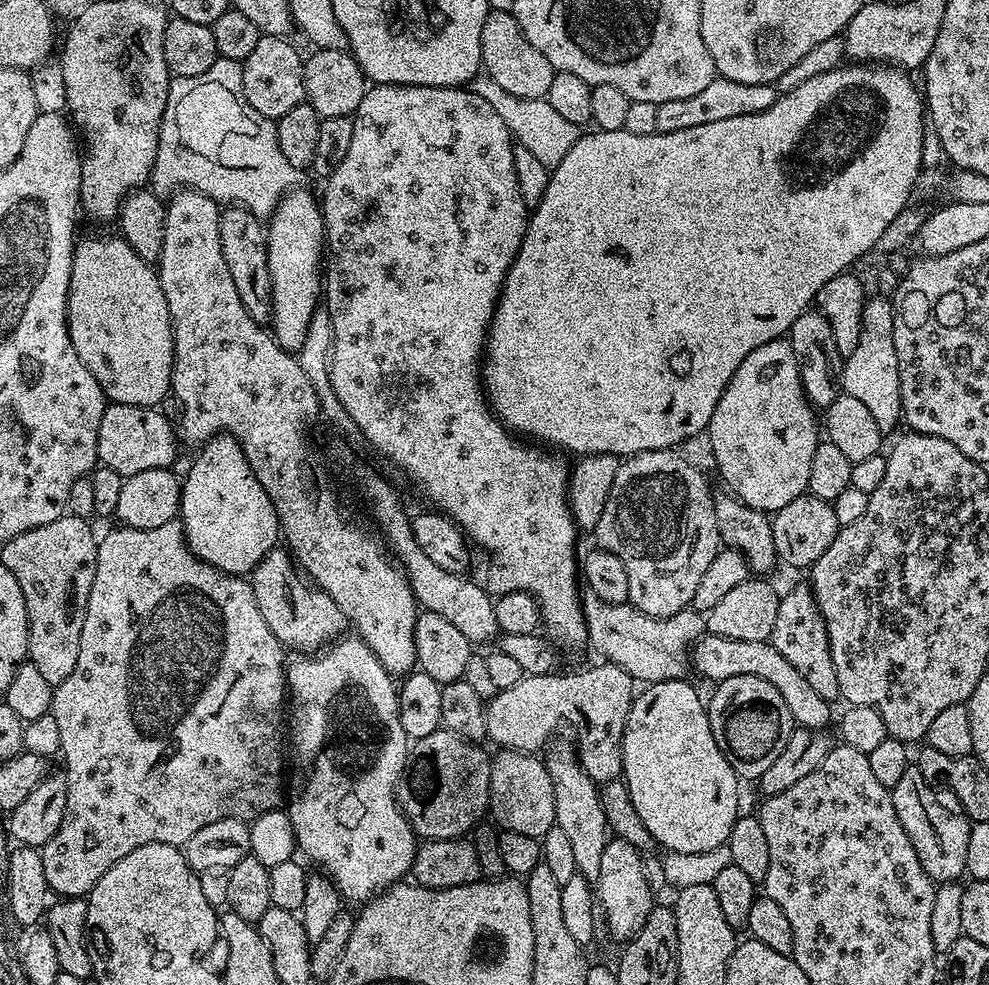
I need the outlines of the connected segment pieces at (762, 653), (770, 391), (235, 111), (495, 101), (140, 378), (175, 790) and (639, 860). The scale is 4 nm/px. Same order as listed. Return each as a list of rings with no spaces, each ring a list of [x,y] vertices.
[[[705,634],[692,645],[690,649],[690,664],[696,668],[711,682],[719,682],[726,678],[738,678],[739,676],[757,676],[762,682],[770,682],[782,698],[786,698],[786,706],[792,715],[793,725],[810,730],[824,730],[832,720],[833,705],[822,694],[818,694],[806,683],[806,678],[778,654],[778,650],[771,642],[745,642],[739,638],[722,638]]]
[[[791,339],[771,340],[746,354],[742,366],[738,366],[732,375],[731,382],[726,386],[710,418],[707,436],[712,456],[716,459],[716,468],[721,478],[728,483],[727,491],[746,506],[765,514],[774,514],[782,510],[786,502],[794,502],[794,498],[808,492],[810,461],[821,442],[822,428],[818,423],[817,409],[804,397],[800,359],[794,354]]]
[[[218,58],[206,74],[194,78],[175,77],[168,86],[168,105],[160,119],[158,150],[152,167],[151,192],[168,198],[177,189],[192,188],[217,202],[231,202],[261,218],[271,217],[287,192],[297,187],[298,170],[286,162],[278,146],[278,134],[273,121],[267,120],[244,97],[243,63]]]
[[[487,74],[477,75],[470,88],[478,94],[478,98],[494,106],[498,118],[506,122],[513,141],[519,147],[530,150],[541,160],[542,166],[546,166],[549,170],[556,168],[558,162],[562,162],[562,158],[570,154],[570,146],[574,146],[574,142],[582,135],[581,129],[574,122],[569,122],[554,111],[554,106],[550,106],[547,98],[543,100],[518,98],[514,94],[506,94],[506,90],[502,90],[502,86],[498,86],[498,82],[494,82],[494,78],[490,78]]]
[[[119,235],[81,239],[72,254],[72,273],[68,291],[68,329],[78,358],[94,374],[98,386],[113,404],[150,408],[169,395],[174,366],[174,334],[166,294],[162,294],[157,269],[147,264]]]
[[[179,519],[166,522],[166,526],[154,526],[153,528],[116,526],[113,532],[108,532],[105,536],[101,535],[99,537],[96,545],[94,586],[90,586],[90,598],[86,602],[86,618],[82,622],[82,638],[78,638],[78,666],[74,666],[70,678],[66,678],[52,689],[52,711],[50,715],[54,718],[54,722],[58,722],[58,730],[62,734],[59,755],[64,756],[62,771],[66,778],[68,793],[66,794],[66,814],[62,814],[62,826],[58,826],[58,834],[54,834],[54,838],[50,838],[50,842],[46,842],[43,848],[39,849],[39,853],[42,858],[42,866],[46,869],[46,882],[50,882],[50,886],[55,890],[57,897],[87,897],[92,887],[98,882],[98,878],[102,878],[102,874],[106,874],[106,870],[110,870],[110,866],[114,866],[114,862],[126,858],[126,854],[130,854],[130,850],[138,850],[138,846],[146,846],[147,844],[183,846],[187,840],[194,838],[194,834],[198,834],[198,830],[202,830],[202,826],[206,826],[210,822],[218,822],[218,818],[238,818],[245,822],[251,822],[257,816],[262,815],[263,812],[274,812],[281,807],[286,796],[286,768],[284,772],[286,740],[285,737],[284,740],[280,737],[280,731],[283,728],[285,731],[286,728],[286,659],[284,660],[284,655],[286,655],[284,645],[281,644],[278,638],[274,638],[274,630],[270,630],[270,626],[266,626],[266,618],[262,618],[262,610],[258,610],[258,602],[254,598],[251,583],[245,577],[231,576],[225,572],[220,572],[214,566],[199,560],[188,549],[188,543],[184,537],[184,525],[180,523]]]
[[[615,838],[609,839],[607,846],[602,850],[602,863],[598,870],[598,878],[594,881],[594,896],[598,901],[603,923],[604,920],[608,923],[609,934],[620,940],[619,942],[627,942],[636,936],[654,907],[654,891],[644,873],[644,859],[639,850],[630,846],[630,842],[622,842]]]

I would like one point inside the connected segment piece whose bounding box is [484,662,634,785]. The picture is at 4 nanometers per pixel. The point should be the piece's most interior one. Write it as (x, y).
(597, 702)

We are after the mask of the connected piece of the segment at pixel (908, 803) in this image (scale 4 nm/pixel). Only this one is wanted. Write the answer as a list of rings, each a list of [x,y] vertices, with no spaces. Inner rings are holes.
[[[909,766],[906,774],[891,790],[894,810],[898,814],[898,822],[902,822],[902,830],[906,830],[906,838],[914,846],[914,854],[918,854],[918,862],[922,862],[922,870],[934,882],[956,882],[966,872],[966,842],[970,821],[964,807],[954,798],[954,794],[943,792],[941,788],[930,786],[926,778],[915,766]]]

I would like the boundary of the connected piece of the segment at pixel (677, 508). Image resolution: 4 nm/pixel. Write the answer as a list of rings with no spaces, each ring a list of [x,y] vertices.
[[[663,448],[627,457],[614,478],[610,498],[606,498],[606,510],[602,510],[602,518],[598,518],[594,533],[599,547],[622,558],[626,579],[630,582],[628,603],[654,618],[678,614],[678,610],[691,605],[698,582],[702,582],[710,562],[714,562],[722,547],[714,492],[708,489],[707,478],[678,453]]]

